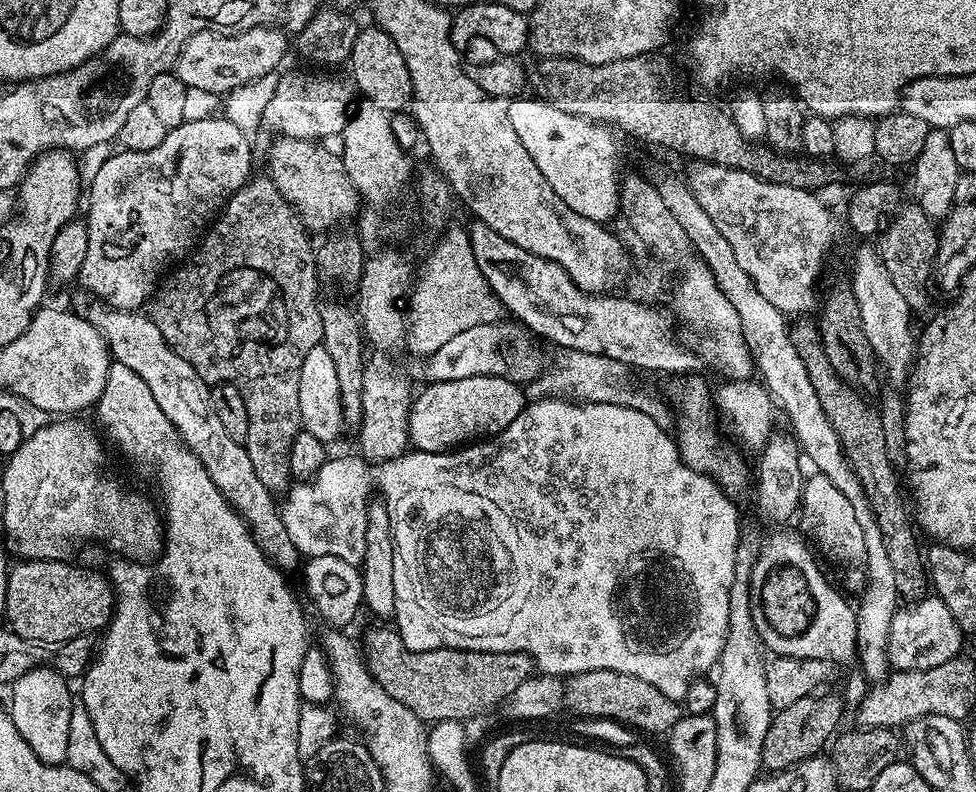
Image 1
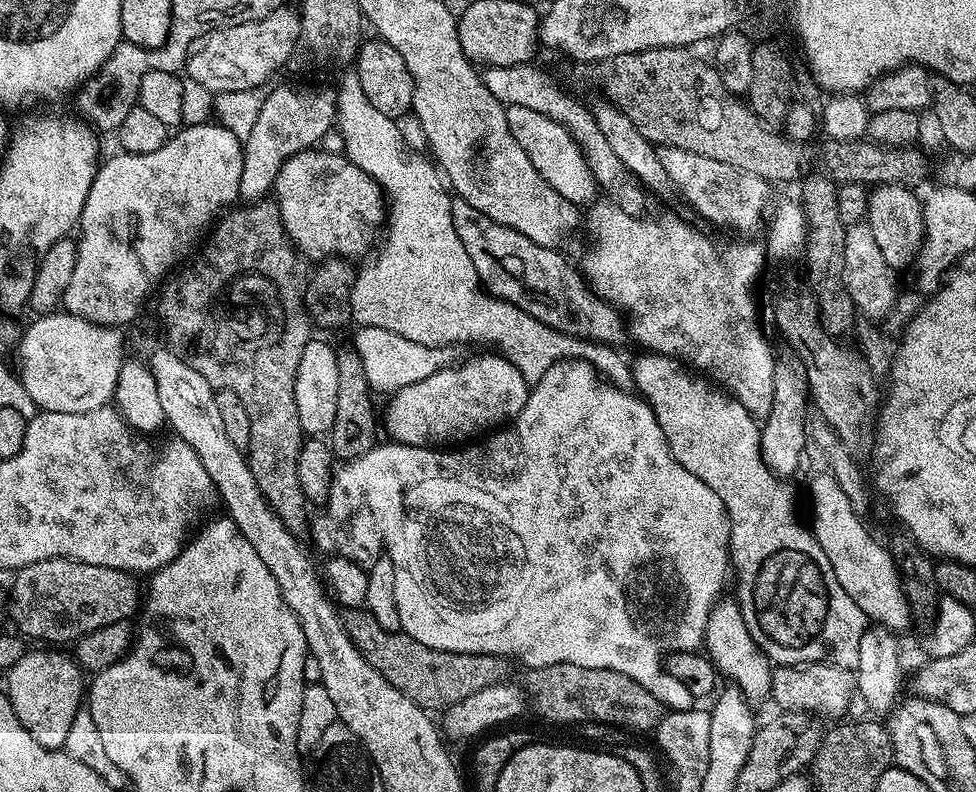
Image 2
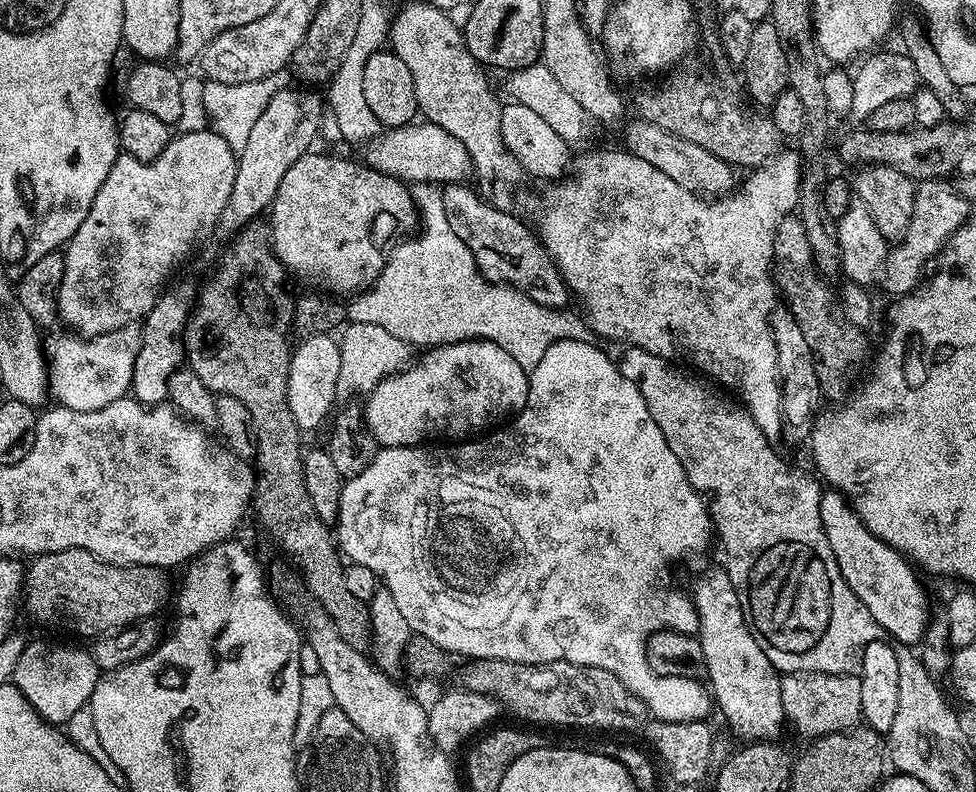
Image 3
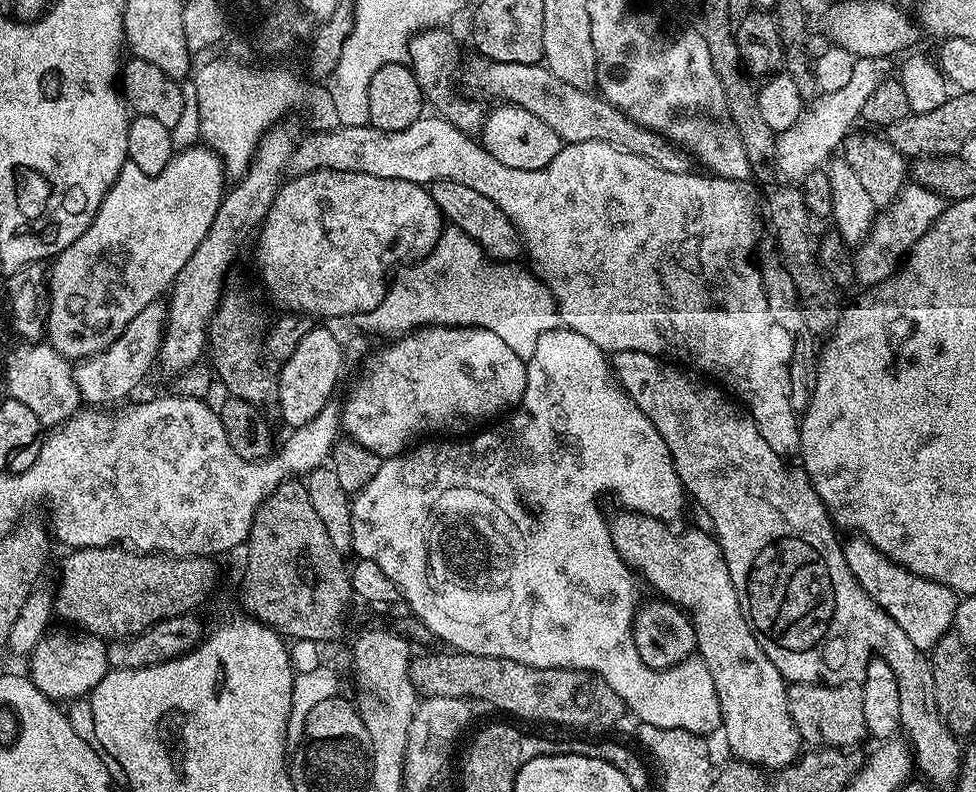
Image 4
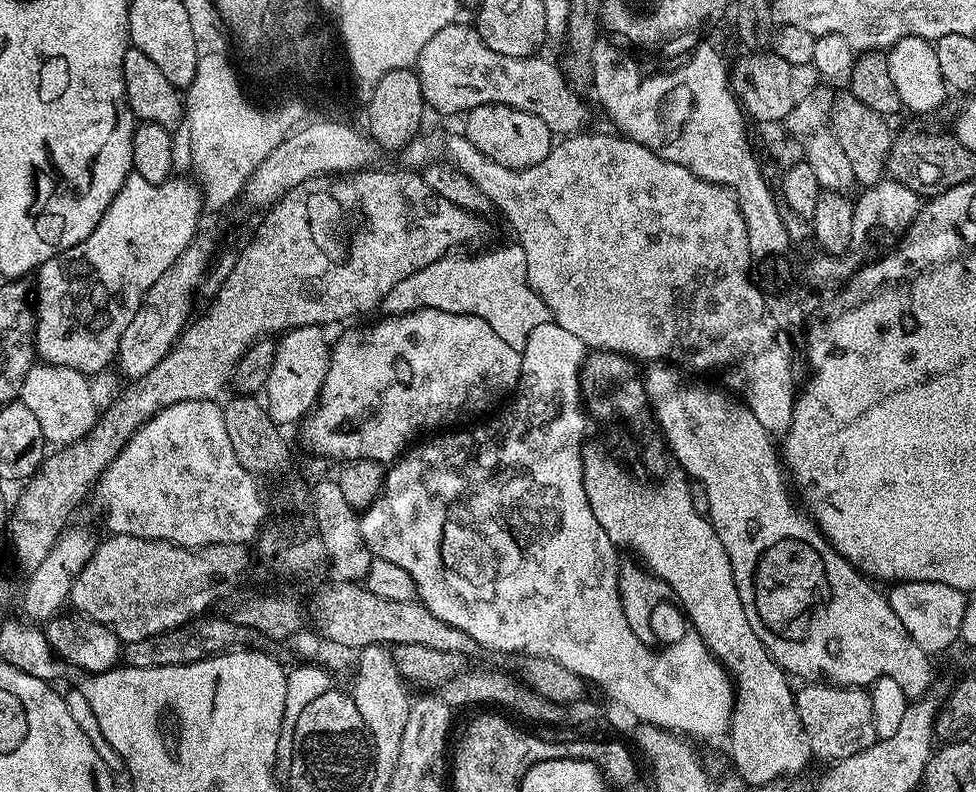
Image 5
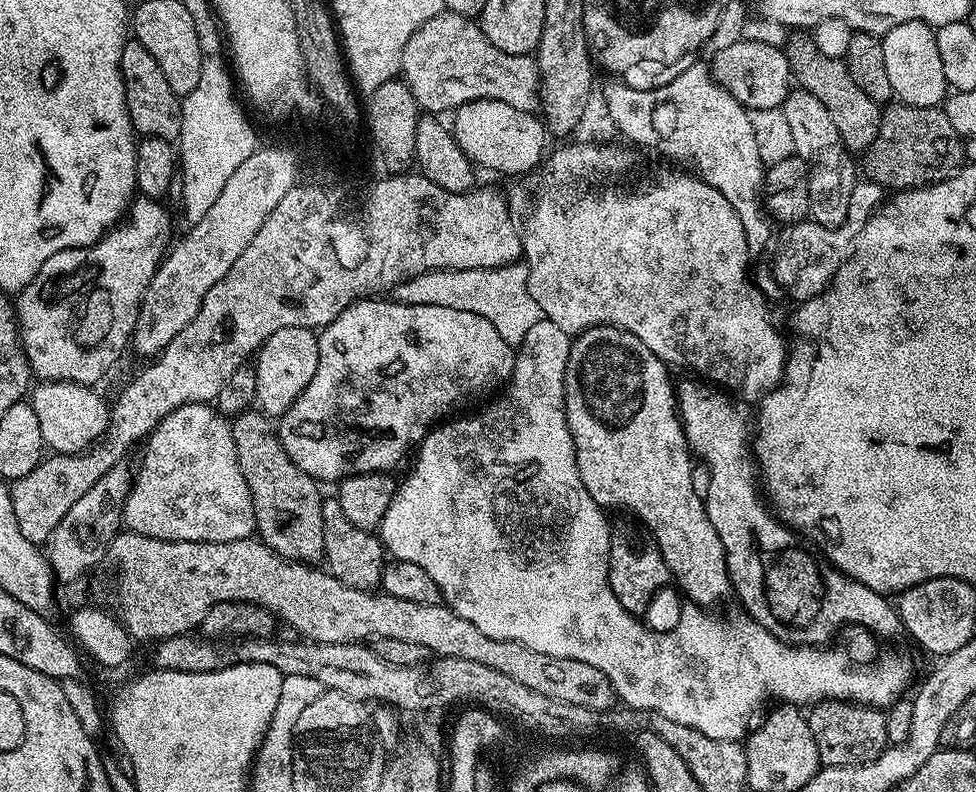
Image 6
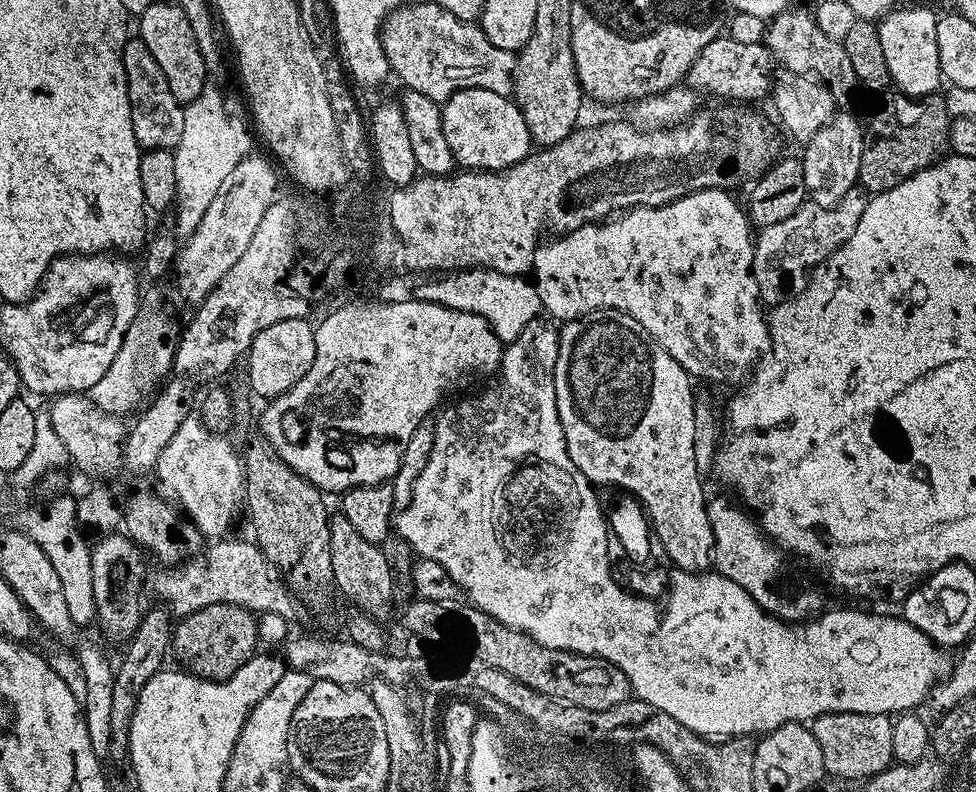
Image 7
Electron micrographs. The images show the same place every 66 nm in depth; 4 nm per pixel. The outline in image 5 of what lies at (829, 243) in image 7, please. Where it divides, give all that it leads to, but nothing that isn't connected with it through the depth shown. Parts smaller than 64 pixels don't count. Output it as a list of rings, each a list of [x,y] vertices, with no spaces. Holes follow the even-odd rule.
[[[885,178],[877,184],[869,184],[863,189],[860,198],[855,199],[853,210],[853,234],[851,250],[844,256],[817,254],[804,268],[804,276],[818,291],[835,293],[845,287],[847,281],[853,279],[854,273],[865,263],[863,248],[868,244],[868,235],[881,228],[884,232],[903,234],[912,227],[922,207],[922,198],[910,186],[902,186],[902,182]]]

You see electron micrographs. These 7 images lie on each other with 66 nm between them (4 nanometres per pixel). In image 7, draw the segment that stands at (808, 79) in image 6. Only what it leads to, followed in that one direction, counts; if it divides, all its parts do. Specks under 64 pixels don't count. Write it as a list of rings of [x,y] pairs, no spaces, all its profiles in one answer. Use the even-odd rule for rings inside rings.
[[[803,6],[787,8],[777,16],[772,17],[767,25],[763,43],[772,53],[773,61],[784,63],[783,67],[790,72],[797,72],[799,76],[811,76],[825,84],[832,95],[837,98],[848,96],[857,91],[856,75],[843,43],[826,38],[818,26],[815,15]]]

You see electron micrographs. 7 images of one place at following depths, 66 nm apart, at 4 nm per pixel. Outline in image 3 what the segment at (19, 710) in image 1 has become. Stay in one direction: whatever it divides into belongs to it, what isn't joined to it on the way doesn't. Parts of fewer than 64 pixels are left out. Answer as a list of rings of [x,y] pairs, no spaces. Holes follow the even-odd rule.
[[[32,638],[22,650],[11,683],[22,690],[41,718],[53,726],[64,726],[70,718],[74,718],[74,710],[82,710],[91,701],[101,675],[100,667],[87,647],[71,648],[68,644],[47,644],[44,640]]]

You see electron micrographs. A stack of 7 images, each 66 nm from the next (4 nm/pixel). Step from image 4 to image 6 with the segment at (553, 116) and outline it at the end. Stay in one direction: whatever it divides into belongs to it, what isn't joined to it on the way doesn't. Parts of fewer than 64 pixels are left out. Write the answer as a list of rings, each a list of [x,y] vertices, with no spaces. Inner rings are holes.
[[[447,10],[423,24],[410,38],[410,42],[406,42],[400,59],[400,70],[416,103],[428,114],[452,114],[466,102],[475,100],[506,102],[506,106],[514,106],[518,110],[531,113],[535,113],[540,104],[540,71],[535,59],[531,55],[519,56],[506,54],[506,50],[498,50],[498,46],[494,46],[486,38],[475,19]]]

